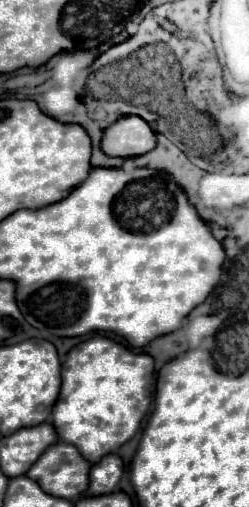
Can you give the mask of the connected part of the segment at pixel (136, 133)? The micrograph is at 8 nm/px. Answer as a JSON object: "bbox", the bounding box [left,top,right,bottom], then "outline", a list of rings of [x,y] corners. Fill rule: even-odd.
{"bbox":[100,116,156,158],"outline":[[[122,116],[104,130],[100,148],[106,156],[132,158],[154,150],[156,134],[140,116]]]}

